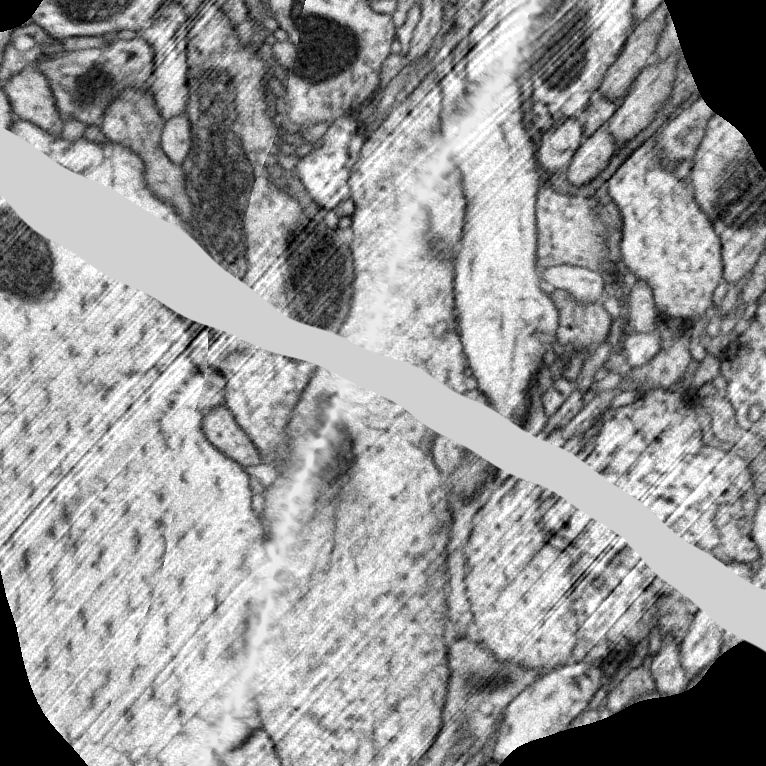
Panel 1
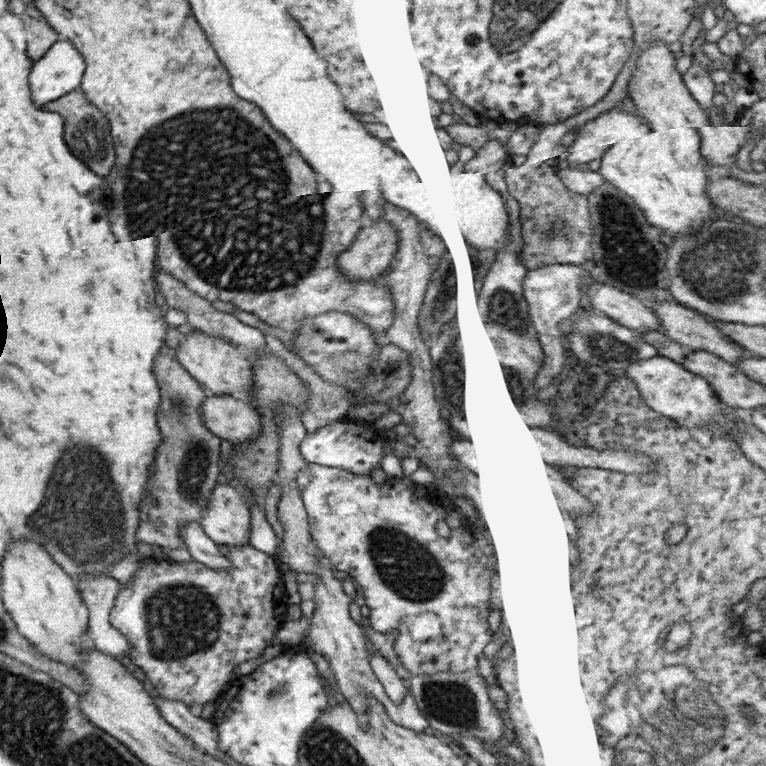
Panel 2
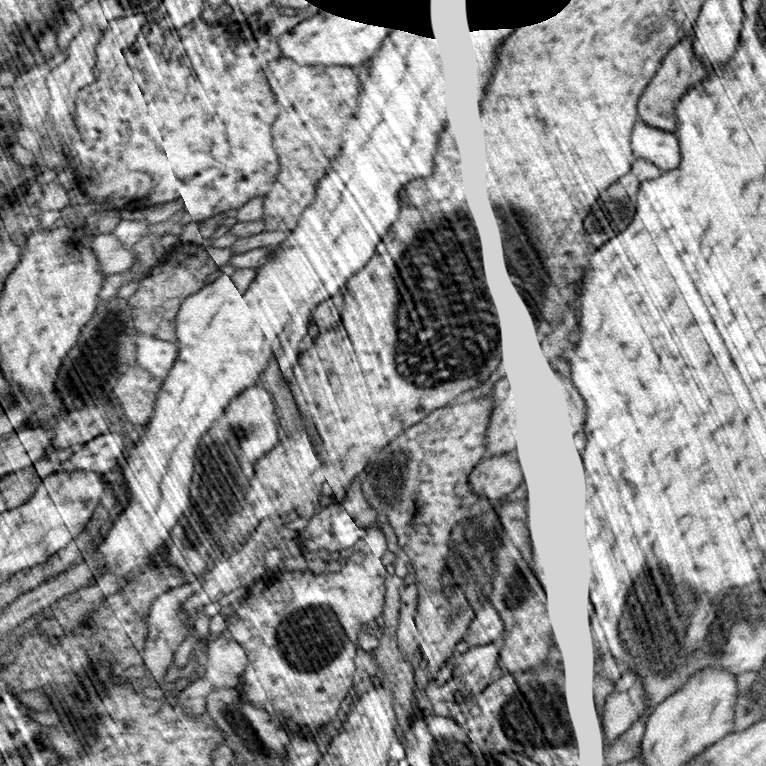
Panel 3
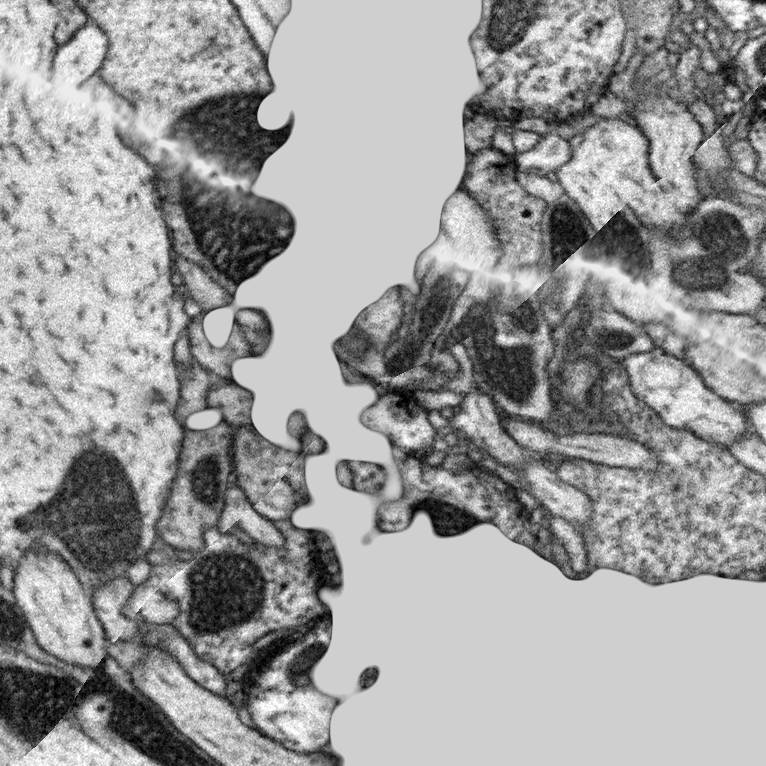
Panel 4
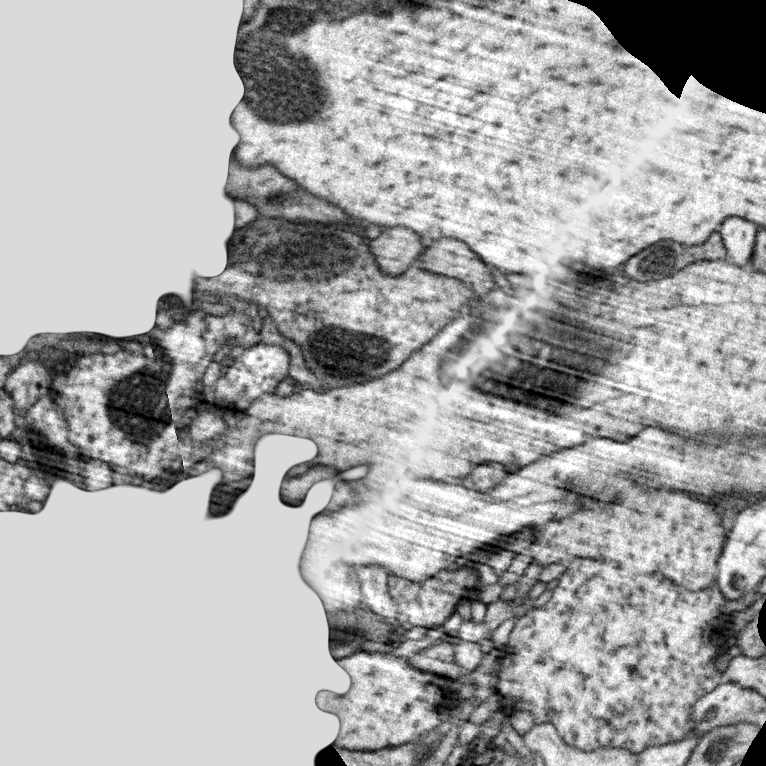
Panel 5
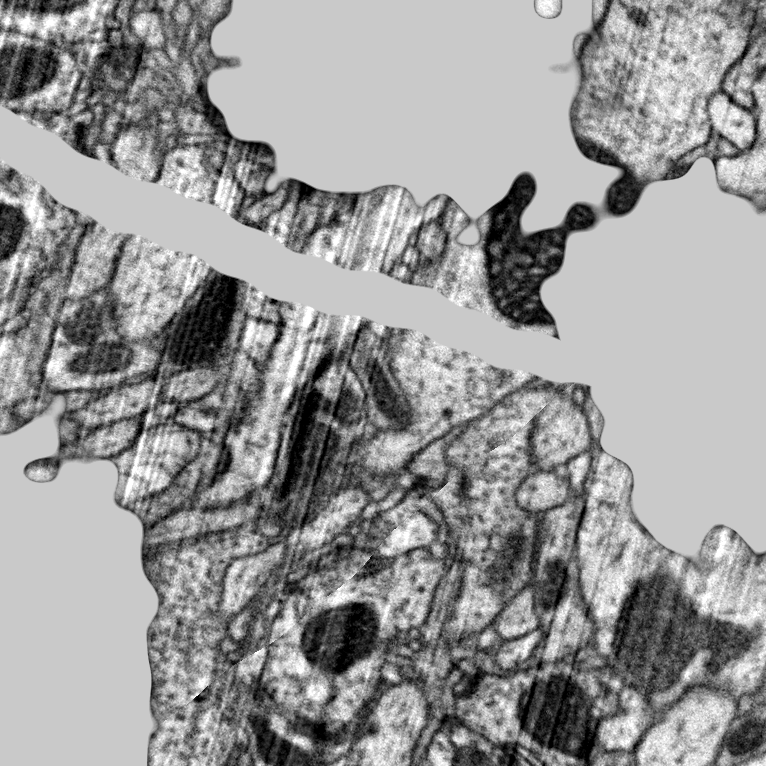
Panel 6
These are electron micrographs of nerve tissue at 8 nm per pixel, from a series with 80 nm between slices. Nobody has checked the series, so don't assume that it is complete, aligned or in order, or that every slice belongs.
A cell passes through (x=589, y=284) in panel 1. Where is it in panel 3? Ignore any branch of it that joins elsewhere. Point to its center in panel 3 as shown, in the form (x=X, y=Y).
(x=154, y=357)

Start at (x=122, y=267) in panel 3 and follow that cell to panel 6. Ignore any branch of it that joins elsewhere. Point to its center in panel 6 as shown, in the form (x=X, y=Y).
(x=254, y=178)

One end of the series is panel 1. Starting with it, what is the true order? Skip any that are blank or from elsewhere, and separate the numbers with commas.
1, 5, 3, 6, 4, 2

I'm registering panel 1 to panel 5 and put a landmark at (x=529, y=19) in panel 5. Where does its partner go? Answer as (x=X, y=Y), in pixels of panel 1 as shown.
(x=1, y=503)

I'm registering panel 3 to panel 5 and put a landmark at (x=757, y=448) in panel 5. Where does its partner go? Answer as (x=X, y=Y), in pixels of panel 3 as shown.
(x=433, y=64)

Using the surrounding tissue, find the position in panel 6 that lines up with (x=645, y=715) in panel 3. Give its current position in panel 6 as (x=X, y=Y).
(x=634, y=737)

